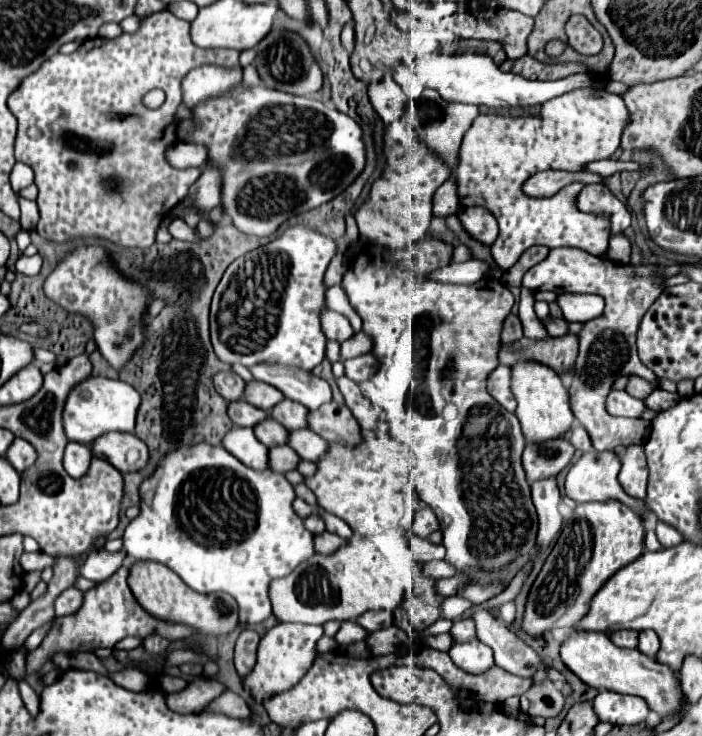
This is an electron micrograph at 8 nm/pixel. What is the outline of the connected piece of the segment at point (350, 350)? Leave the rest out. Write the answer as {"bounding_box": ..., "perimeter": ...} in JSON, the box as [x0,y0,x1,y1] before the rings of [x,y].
{"bounding_box":[341,330,373,360],"perimeter":[[[361,330],[357,334],[353,334],[349,340],[345,340],[341,344],[341,358],[347,360],[347,358],[353,358],[353,356],[359,356],[359,354],[365,354],[373,348],[373,340]]]}

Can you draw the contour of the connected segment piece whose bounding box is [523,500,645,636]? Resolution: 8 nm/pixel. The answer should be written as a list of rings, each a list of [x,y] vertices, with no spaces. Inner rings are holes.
[[[621,502],[577,504],[529,592],[523,630],[531,636],[541,636],[557,626],[573,628],[579,624],[589,610],[589,598],[599,592],[607,578],[643,554],[643,536],[641,516]]]

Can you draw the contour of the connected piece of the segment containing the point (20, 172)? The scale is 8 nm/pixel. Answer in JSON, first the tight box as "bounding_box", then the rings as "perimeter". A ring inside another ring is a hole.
{"bounding_box":[11,162,33,192],"perimeter":[[[17,162],[17,164],[13,166],[13,170],[11,170],[11,188],[13,188],[15,192],[19,192],[21,188],[25,188],[25,186],[29,186],[29,184],[33,184],[33,170],[31,170],[27,164]]]}

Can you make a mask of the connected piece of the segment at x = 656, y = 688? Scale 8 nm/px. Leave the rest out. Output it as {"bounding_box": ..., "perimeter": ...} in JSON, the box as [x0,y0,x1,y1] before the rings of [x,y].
{"bounding_box":[561,630,681,716],"perimeter":[[[571,630],[567,640],[561,646],[563,664],[579,676],[591,688],[605,688],[619,694],[641,696],[651,710],[659,716],[669,716],[673,710],[681,708],[681,688],[679,680],[669,666],[647,658],[637,648],[619,648],[611,642],[611,638],[603,632],[587,632],[587,630]]]}

